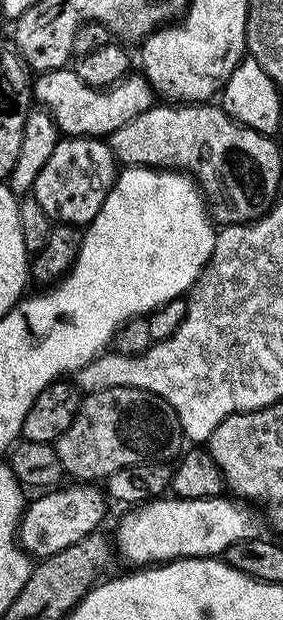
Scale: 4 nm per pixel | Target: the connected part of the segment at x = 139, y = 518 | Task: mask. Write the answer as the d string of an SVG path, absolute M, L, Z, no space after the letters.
M222 495L204 500L182 500L178 498L155 498L142 506L131 510L131 513L119 524L119 533L113 536L113 544L131 564L135 566L155 566L160 562L182 560L184 558L219 558L226 553L233 542L252 539L256 535L255 524L247 512L238 508L234 499L225 500Z

